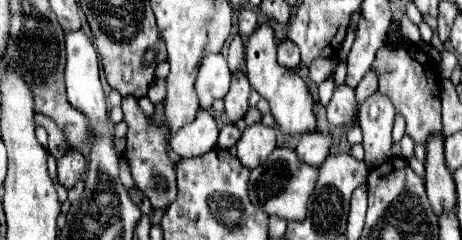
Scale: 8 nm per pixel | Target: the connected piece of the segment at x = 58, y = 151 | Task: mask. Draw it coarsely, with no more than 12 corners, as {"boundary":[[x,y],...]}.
{"boundary":[[37,113],[35,124],[49,133],[48,150],[55,162],[71,148],[54,121]]}

